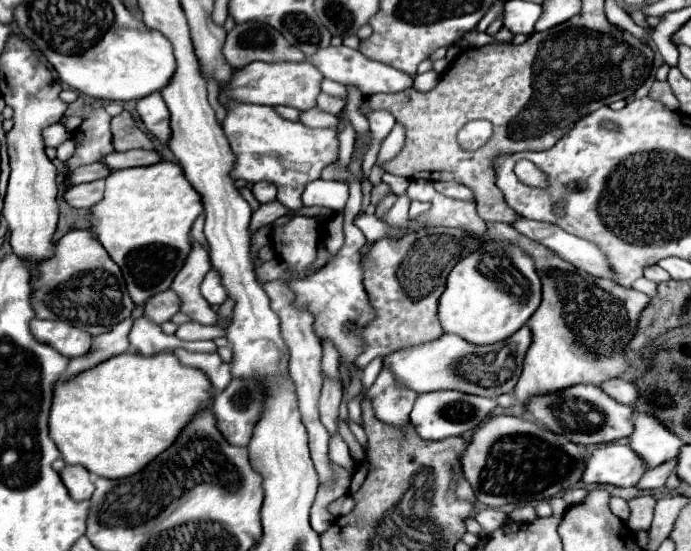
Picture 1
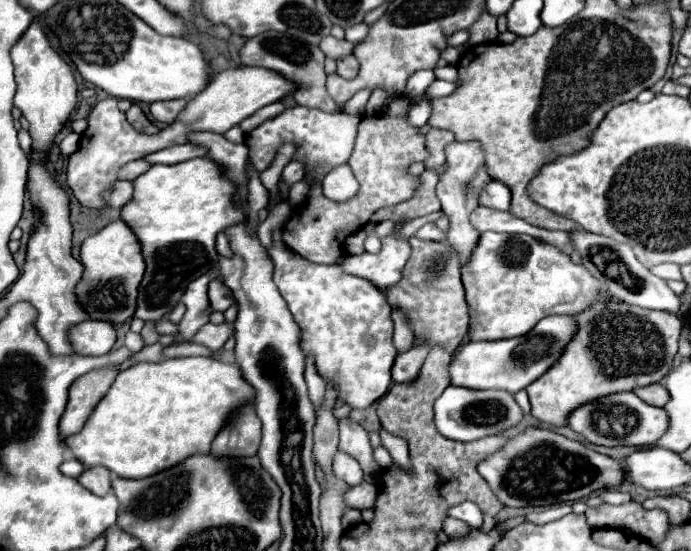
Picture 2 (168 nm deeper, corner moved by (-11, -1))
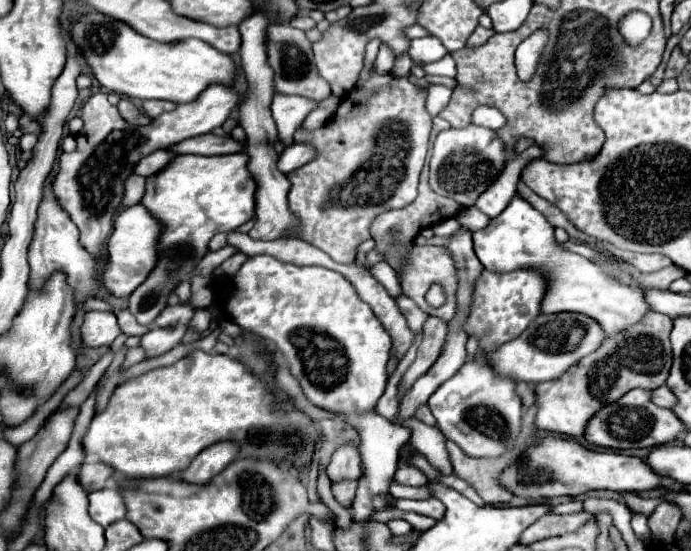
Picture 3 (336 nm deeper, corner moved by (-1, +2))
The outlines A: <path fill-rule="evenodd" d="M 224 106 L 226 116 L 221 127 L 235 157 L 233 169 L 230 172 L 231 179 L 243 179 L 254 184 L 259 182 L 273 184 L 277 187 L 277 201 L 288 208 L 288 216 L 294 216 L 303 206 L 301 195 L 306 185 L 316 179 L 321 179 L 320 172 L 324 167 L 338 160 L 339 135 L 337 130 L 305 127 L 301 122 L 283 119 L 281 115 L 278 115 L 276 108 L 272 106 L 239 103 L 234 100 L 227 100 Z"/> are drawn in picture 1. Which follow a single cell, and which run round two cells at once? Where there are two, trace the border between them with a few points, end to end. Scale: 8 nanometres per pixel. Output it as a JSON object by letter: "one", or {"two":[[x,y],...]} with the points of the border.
{"A":"one"}

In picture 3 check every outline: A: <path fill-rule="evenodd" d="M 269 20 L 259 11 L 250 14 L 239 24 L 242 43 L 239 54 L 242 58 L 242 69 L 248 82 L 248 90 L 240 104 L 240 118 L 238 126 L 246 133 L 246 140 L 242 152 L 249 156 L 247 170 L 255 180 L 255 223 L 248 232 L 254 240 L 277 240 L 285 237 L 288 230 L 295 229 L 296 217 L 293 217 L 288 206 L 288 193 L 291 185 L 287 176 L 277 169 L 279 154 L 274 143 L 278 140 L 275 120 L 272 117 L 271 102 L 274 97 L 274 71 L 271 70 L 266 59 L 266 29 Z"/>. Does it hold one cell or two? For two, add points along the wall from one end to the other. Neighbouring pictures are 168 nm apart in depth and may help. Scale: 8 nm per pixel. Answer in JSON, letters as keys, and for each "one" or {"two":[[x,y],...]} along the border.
{"A":"one"}

